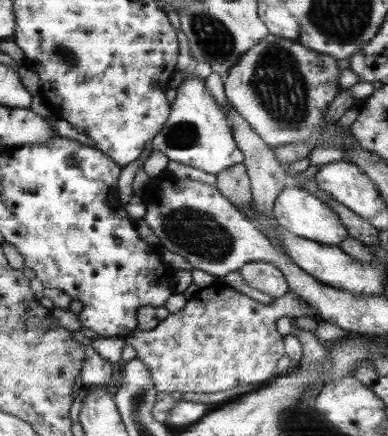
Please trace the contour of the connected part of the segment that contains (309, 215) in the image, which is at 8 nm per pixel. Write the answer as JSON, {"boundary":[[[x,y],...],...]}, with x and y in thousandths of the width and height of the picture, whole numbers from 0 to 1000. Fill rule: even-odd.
{"boundary":[[[753,424],[719,443],[719,452],[714,452],[706,468],[706,493],[711,509],[740,523],[745,532],[758,532],[784,548],[822,553],[827,560],[874,567],[902,541],[899,525],[881,511],[871,489],[851,470],[838,468],[786,433]]]}

